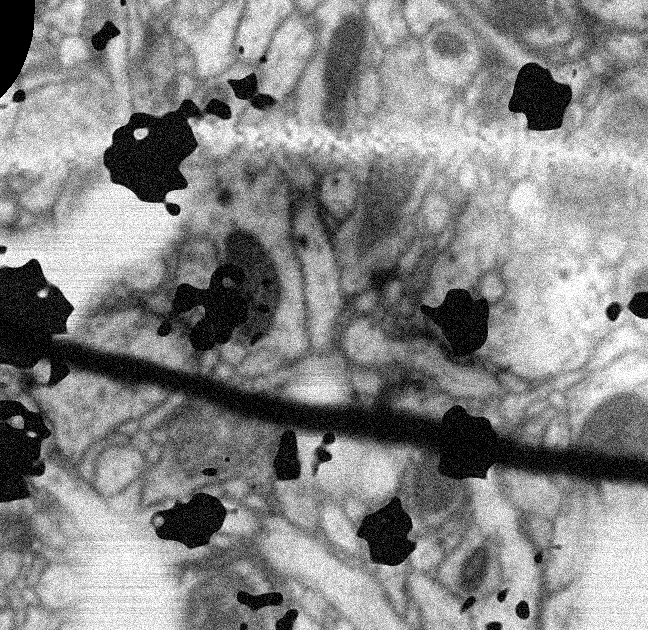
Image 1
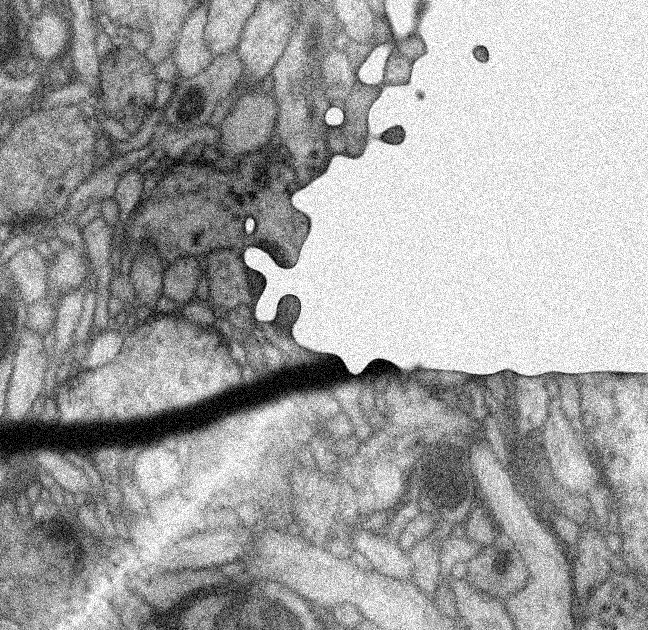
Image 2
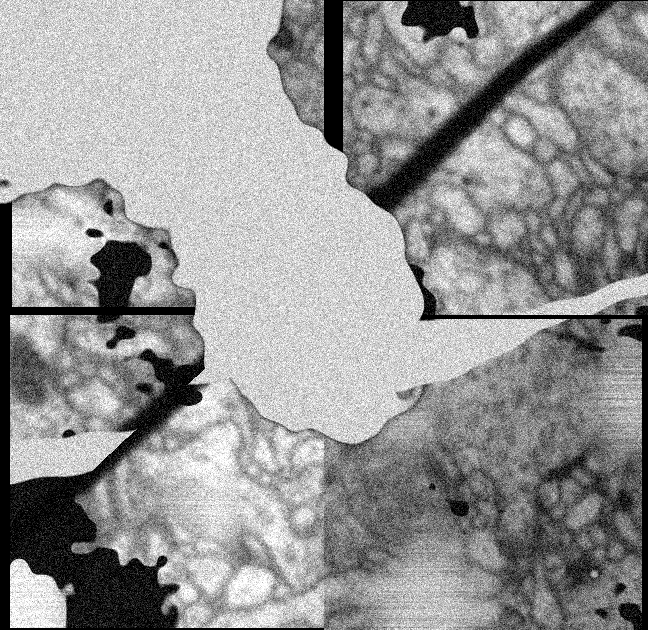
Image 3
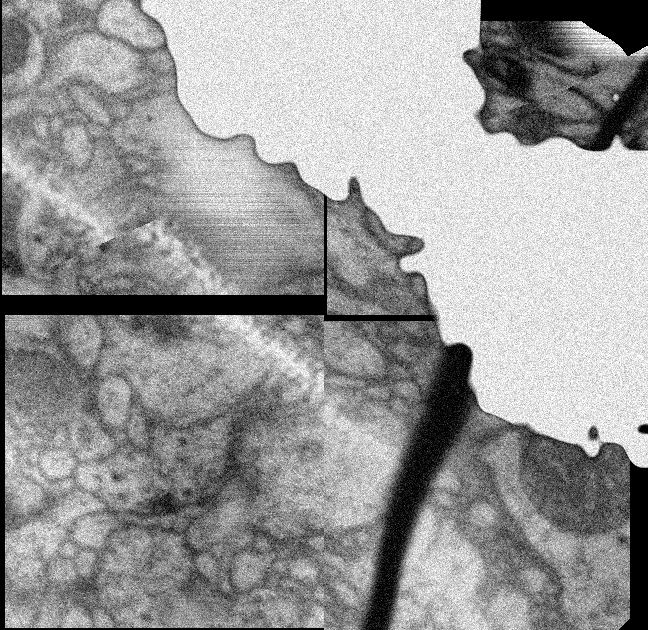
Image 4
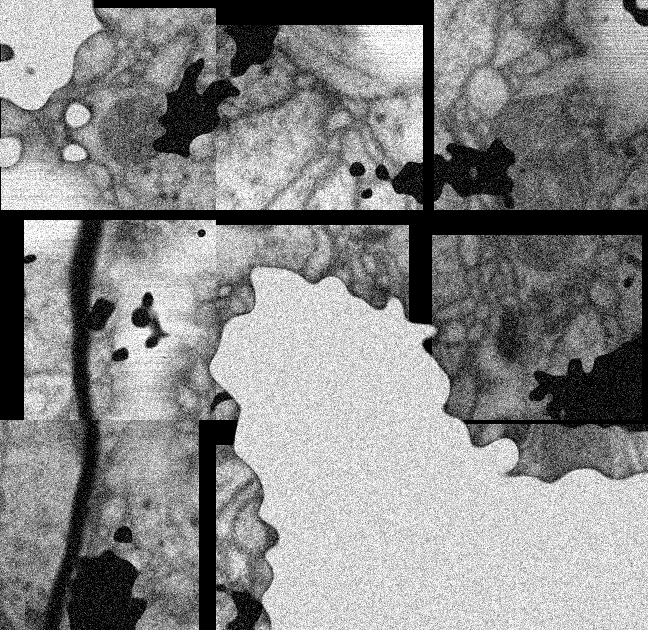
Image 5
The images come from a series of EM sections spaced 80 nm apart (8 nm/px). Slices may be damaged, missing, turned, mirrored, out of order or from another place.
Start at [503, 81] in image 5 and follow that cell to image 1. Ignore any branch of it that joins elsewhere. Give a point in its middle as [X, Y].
[115, 468]

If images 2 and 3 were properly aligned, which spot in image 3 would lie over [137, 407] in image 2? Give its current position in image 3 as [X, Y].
[514, 373]

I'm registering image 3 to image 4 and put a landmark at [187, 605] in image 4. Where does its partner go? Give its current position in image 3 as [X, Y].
[14, 371]

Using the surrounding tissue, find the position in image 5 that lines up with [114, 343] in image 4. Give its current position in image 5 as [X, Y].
[33, 366]

